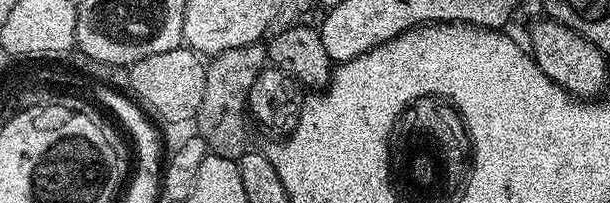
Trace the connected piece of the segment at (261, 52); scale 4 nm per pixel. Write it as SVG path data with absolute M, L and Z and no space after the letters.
M259 43L245 47L233 47L229 51L216 53L210 58L205 79L205 95L197 118L198 136L205 139L210 152L234 162L238 162L242 153L248 152L247 121L249 125L249 110L247 96L249 87L253 87L257 75L267 64L266 48Z

